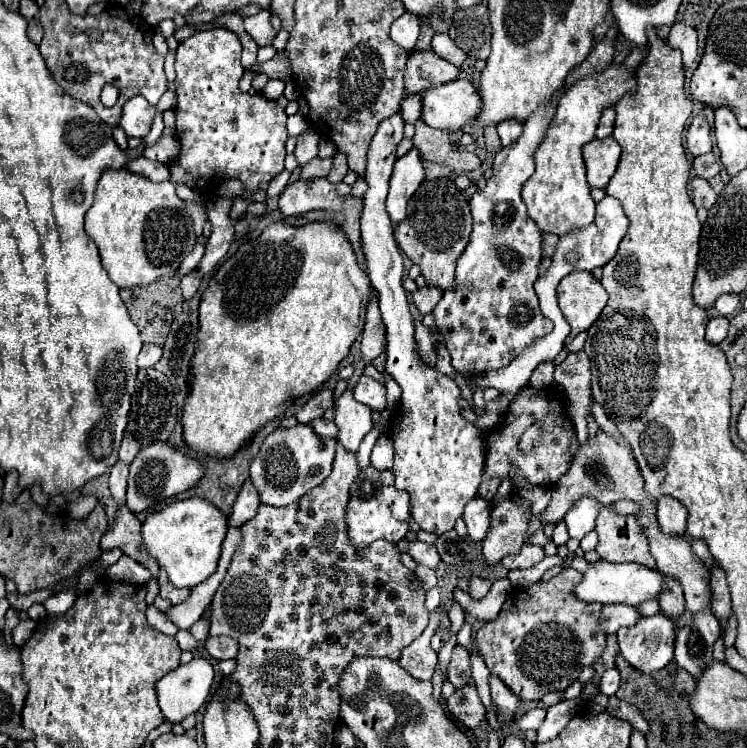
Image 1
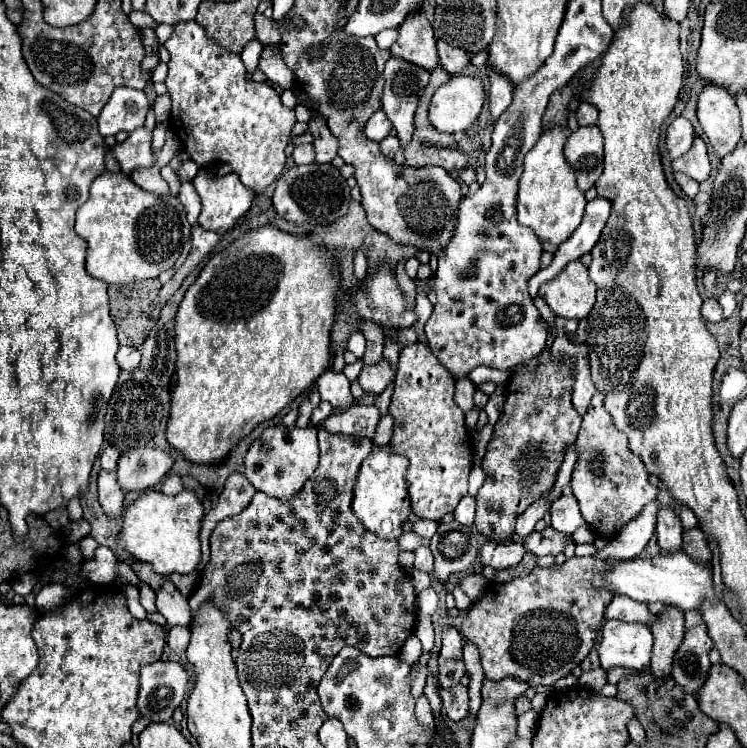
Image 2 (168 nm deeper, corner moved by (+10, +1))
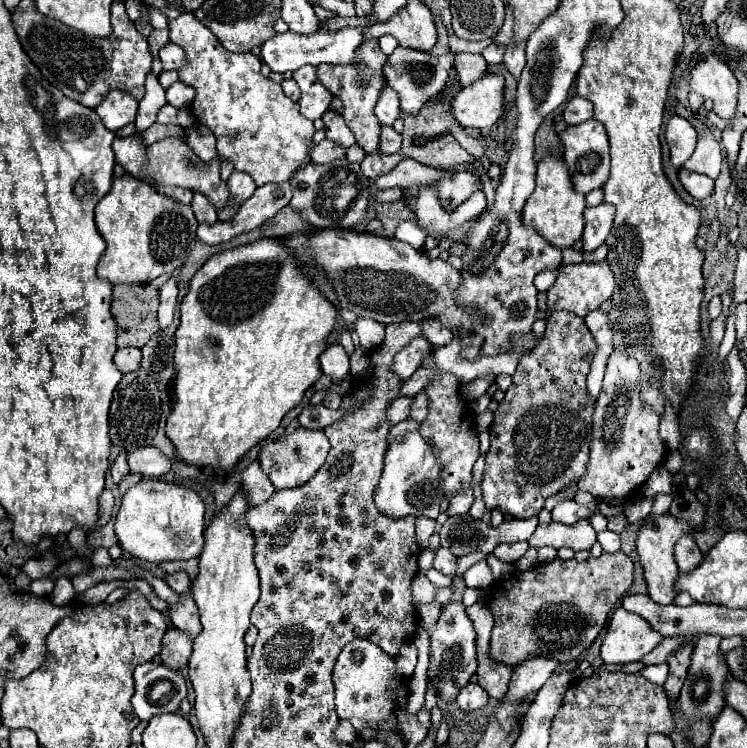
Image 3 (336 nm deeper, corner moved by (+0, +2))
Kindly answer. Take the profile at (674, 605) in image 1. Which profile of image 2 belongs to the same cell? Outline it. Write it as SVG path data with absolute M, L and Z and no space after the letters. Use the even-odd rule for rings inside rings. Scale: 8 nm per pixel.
M672 605L666 607L660 613L658 625L652 627L654 649L652 649L650 671L654 677L658 677L658 679L670 677L672 659L674 659L674 653L684 639L684 631L686 631L684 629L684 613L674 609Z

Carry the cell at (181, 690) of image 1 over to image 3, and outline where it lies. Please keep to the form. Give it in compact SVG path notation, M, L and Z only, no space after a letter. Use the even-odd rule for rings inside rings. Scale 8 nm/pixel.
M152 660L146 664L136 666L134 670L134 680L136 680L136 692L132 696L132 706L134 712L138 714L140 720L150 720L156 714L166 714L166 712L178 712L180 702L186 698L186 680L178 670L172 670L160 660Z

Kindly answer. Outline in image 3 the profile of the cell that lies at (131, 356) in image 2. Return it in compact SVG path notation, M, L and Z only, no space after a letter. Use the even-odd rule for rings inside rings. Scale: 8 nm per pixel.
M122 348L116 352L114 356L114 362L118 366L120 372L132 372L132 370L138 370L140 366L140 350L136 348Z

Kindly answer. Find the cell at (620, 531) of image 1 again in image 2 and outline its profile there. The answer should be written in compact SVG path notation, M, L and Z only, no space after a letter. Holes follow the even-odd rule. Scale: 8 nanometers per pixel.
M596 389L582 417L582 427L576 439L578 461L572 471L571 487L580 503L582 515L590 527L602 535L612 535L632 521L648 501L654 501L658 489L650 485L648 471L638 455L628 447L628 439L612 423L612 417L604 409L604 393Z

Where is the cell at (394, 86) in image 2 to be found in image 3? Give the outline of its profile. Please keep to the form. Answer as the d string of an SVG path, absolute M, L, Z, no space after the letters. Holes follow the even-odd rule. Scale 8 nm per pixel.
M396 48L390 56L388 62L384 66L384 74L386 74L386 84L398 94L400 100L400 108L404 114L410 116L418 116L422 106L434 98L436 94L440 94L446 86L448 80L448 70L454 62L454 54L446 54L446 56L430 56L428 52L418 52L418 50L408 50L408 48Z

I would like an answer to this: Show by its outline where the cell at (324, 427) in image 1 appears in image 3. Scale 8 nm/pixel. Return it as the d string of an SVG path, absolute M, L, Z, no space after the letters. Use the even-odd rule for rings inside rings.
M396 398L388 406L388 424L394 426L394 424L406 420L410 414L410 404L412 404L412 398Z

